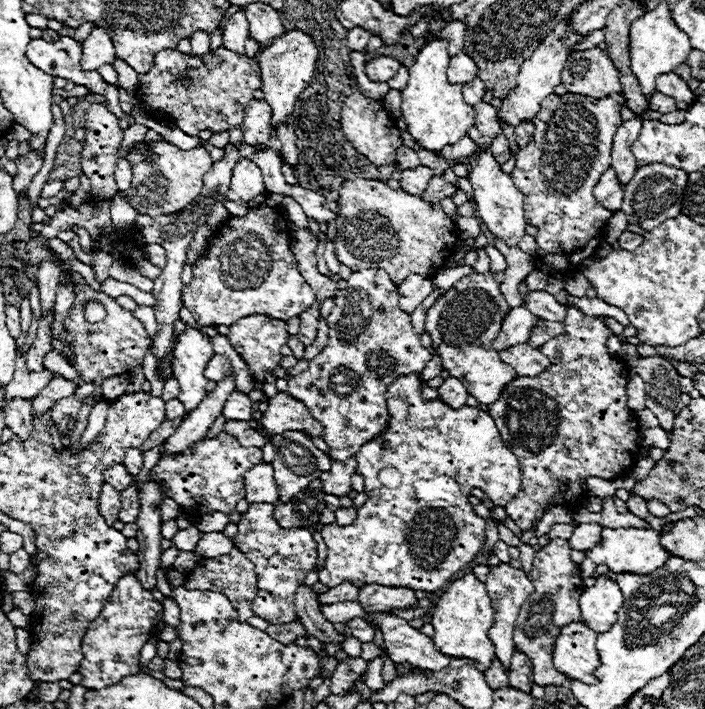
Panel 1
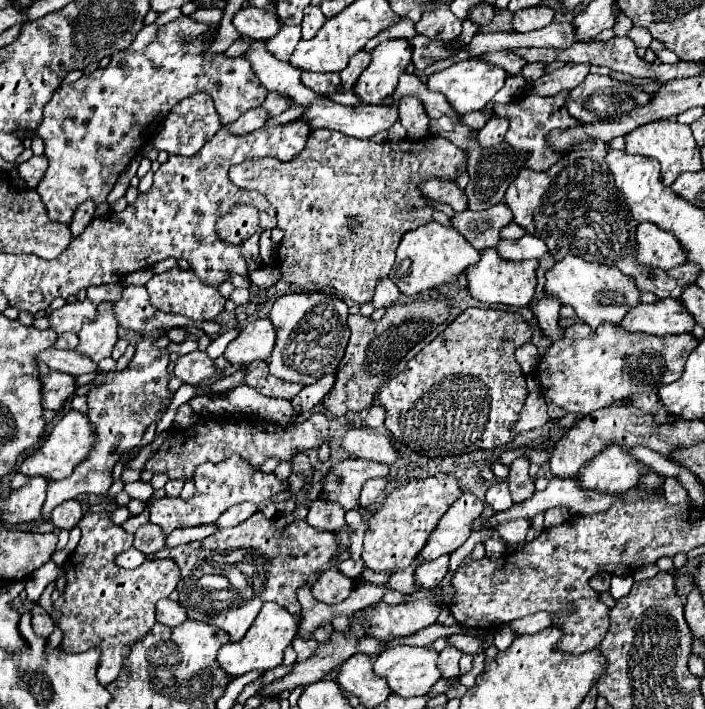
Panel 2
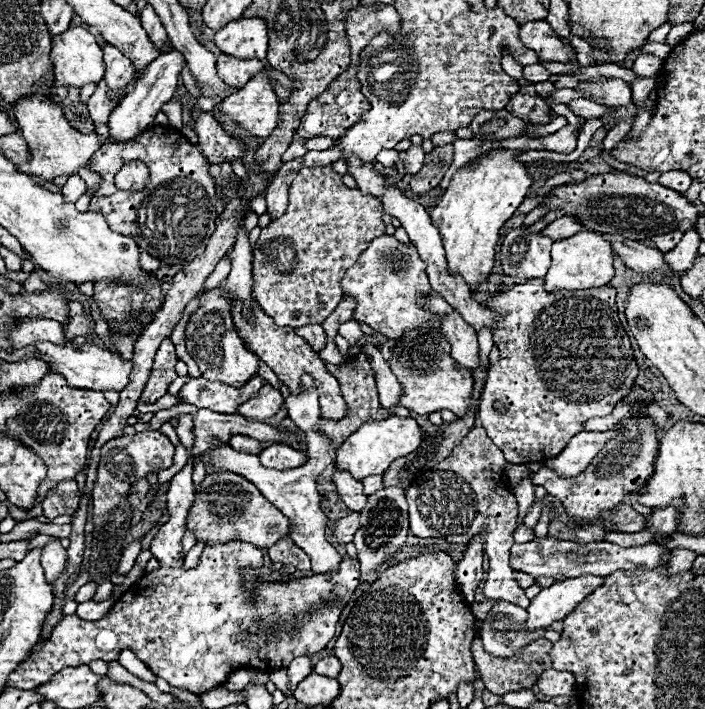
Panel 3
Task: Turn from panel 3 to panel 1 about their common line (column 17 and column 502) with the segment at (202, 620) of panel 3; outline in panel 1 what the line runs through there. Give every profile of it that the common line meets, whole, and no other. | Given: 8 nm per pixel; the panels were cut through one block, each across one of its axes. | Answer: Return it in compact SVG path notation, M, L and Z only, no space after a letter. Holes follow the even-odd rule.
M494 658L492 660L492 666L484 672L484 676L486 676L486 682L494 688L494 690L498 690L498 688L508 688L510 684L508 684L508 674L504 672L504 668L502 668L502 664Z

